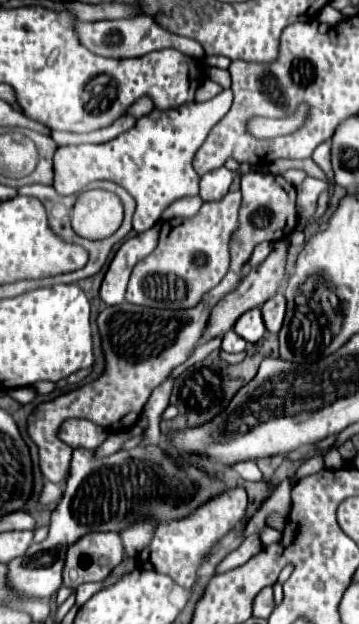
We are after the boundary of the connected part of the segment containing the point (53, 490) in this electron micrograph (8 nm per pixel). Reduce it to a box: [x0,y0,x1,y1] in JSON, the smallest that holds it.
[40,482,63,504]

